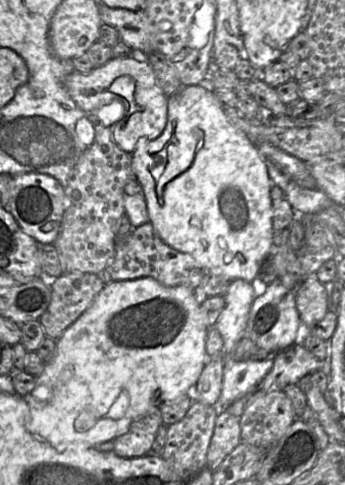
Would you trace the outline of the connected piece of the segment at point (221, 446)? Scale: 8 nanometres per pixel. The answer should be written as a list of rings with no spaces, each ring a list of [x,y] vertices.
[[[227,410],[219,413],[207,452],[208,467],[217,469],[241,441],[240,417]]]

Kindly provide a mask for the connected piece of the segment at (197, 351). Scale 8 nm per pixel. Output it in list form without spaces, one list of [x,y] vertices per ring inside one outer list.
[[[144,277],[144,278],[134,279],[134,280],[114,281],[114,282],[105,284],[104,288],[95,297],[94,301],[89,306],[89,308],[63,332],[63,334],[60,336],[59,339],[56,340],[56,349],[55,349],[54,357],[51,359],[51,361],[49,361],[44,365],[42,373],[35,379],[35,384],[33,389],[24,397],[30,411],[31,430],[34,433],[40,435],[42,438],[44,438],[52,445],[65,447],[65,450],[84,450],[84,449],[102,444],[107,441],[113,441],[115,438],[126,433],[130,424],[140,416],[147,413],[150,408],[159,407],[165,401],[174,400],[183,394],[187,394],[190,387],[197,383],[200,375],[202,374],[203,368],[207,363],[207,357],[209,356],[206,352],[206,338],[207,338],[208,329],[209,327],[208,327],[206,312],[202,309],[201,303],[197,299],[197,295],[195,291],[187,286],[184,286],[184,285],[164,286],[163,284],[161,284],[160,282],[158,282],[157,280],[151,277]]]

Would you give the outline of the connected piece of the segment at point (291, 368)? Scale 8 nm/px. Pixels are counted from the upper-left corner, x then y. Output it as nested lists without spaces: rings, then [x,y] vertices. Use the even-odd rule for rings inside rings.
[[[329,342],[326,360],[319,360],[304,345],[295,343],[276,354],[272,369],[262,379],[256,389],[284,391],[288,384],[298,384],[302,377],[310,375],[317,370],[324,370],[329,376]]]

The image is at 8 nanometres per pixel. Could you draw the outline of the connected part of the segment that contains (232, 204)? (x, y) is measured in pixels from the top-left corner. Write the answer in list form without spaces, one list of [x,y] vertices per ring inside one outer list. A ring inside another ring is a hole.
[[[200,84],[182,86],[176,93],[168,96],[167,114],[167,124],[163,132],[152,140],[141,139],[132,153],[132,170],[145,195],[149,222],[165,243],[179,252],[190,254],[206,271],[230,281],[242,279],[252,282],[268,257],[273,242],[273,204],[270,190],[276,185],[268,175],[267,167],[260,158],[257,146],[242,130],[228,120],[213,92]]]

